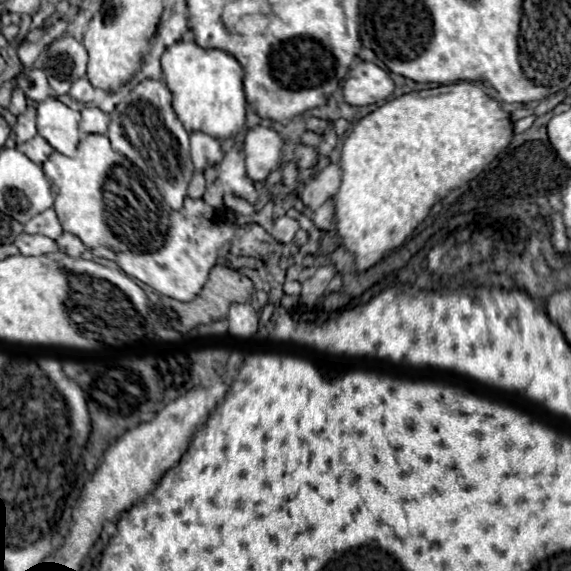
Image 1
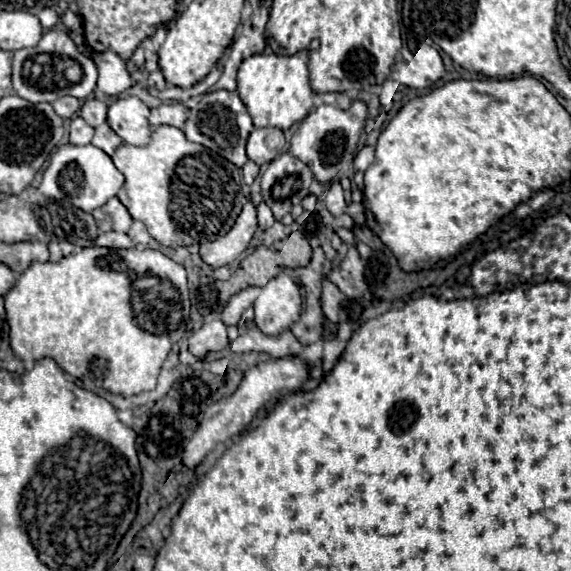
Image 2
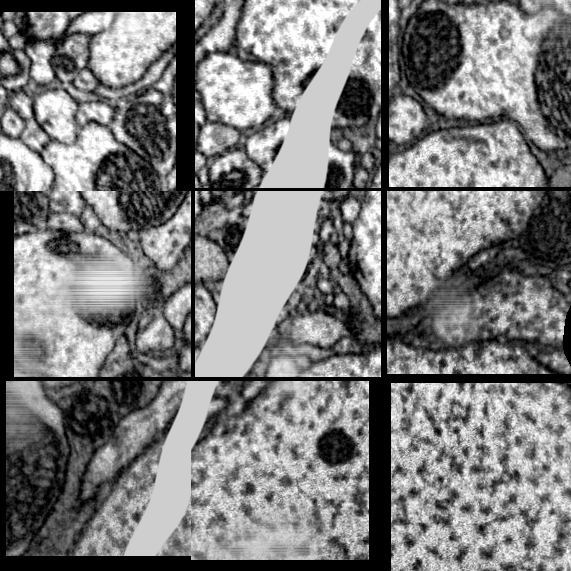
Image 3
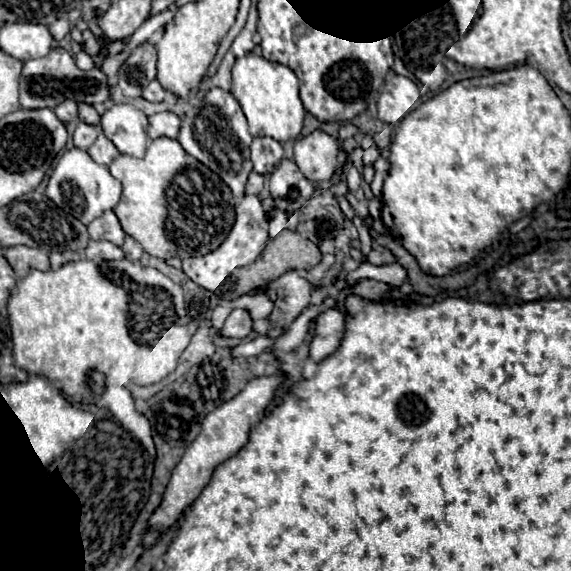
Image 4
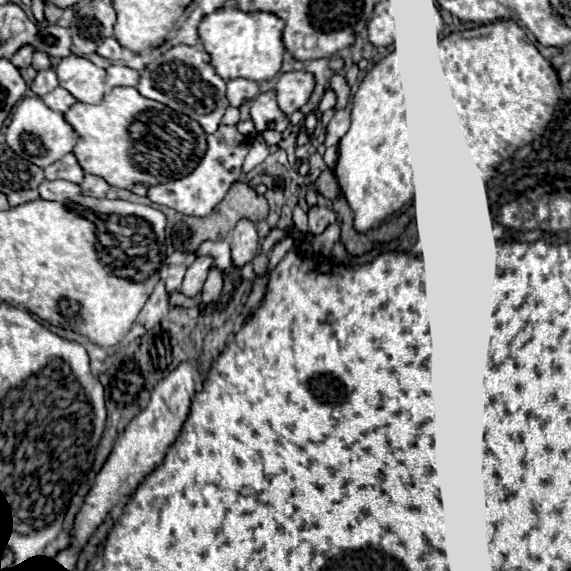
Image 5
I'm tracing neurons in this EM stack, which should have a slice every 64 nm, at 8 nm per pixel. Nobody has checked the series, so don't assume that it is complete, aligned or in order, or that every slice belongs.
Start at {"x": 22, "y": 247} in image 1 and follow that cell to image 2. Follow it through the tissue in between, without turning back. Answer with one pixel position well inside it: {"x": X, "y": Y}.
{"x": 110, "y": 240}

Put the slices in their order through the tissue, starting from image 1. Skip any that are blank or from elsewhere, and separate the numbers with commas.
1, 5, 4, 3, 2

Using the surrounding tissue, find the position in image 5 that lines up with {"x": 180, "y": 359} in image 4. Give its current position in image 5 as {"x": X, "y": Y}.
{"x": 134, "y": 322}

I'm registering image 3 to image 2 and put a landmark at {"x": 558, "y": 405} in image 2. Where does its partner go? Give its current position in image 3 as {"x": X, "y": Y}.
{"x": 516, "y": 479}

